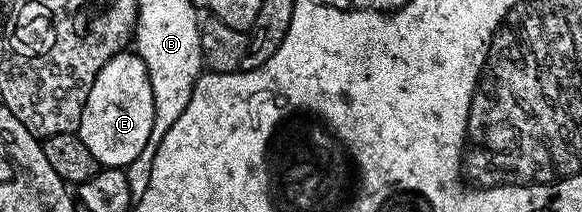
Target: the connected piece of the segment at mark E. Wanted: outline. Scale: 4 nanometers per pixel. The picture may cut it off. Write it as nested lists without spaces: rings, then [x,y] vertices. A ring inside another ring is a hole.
[[[133,51],[118,52],[96,74],[92,90],[88,90],[86,105],[77,130],[78,139],[88,146],[92,158],[102,168],[126,169],[144,150],[148,134],[152,134],[154,99],[152,82],[146,64]]]

